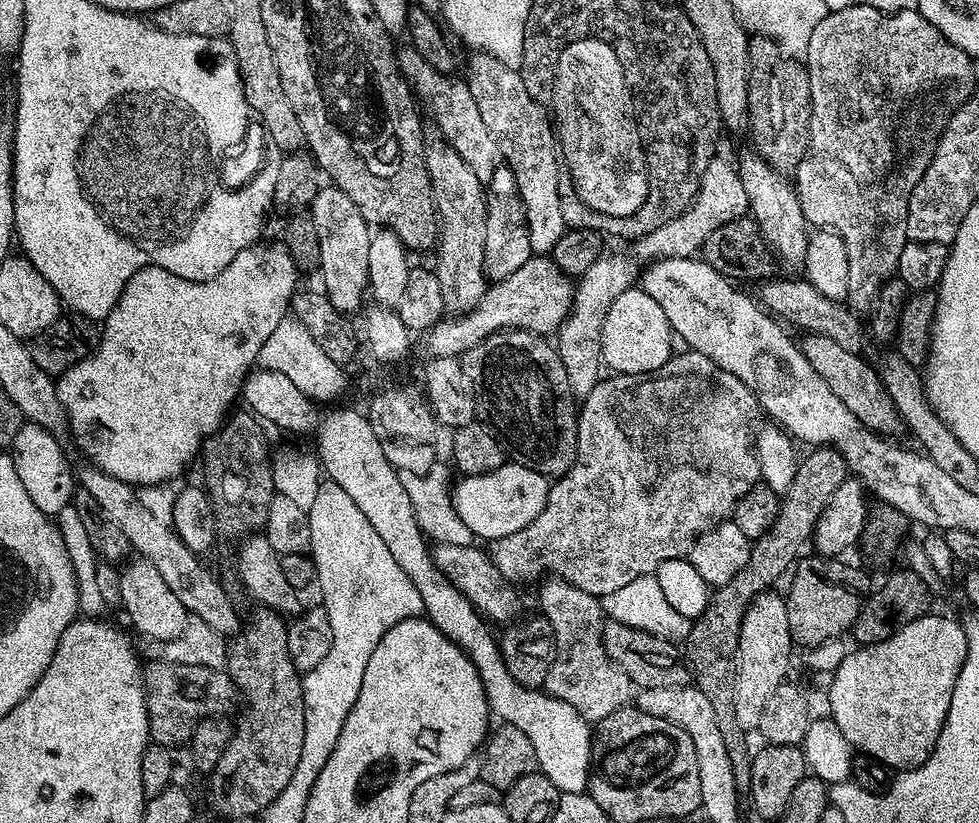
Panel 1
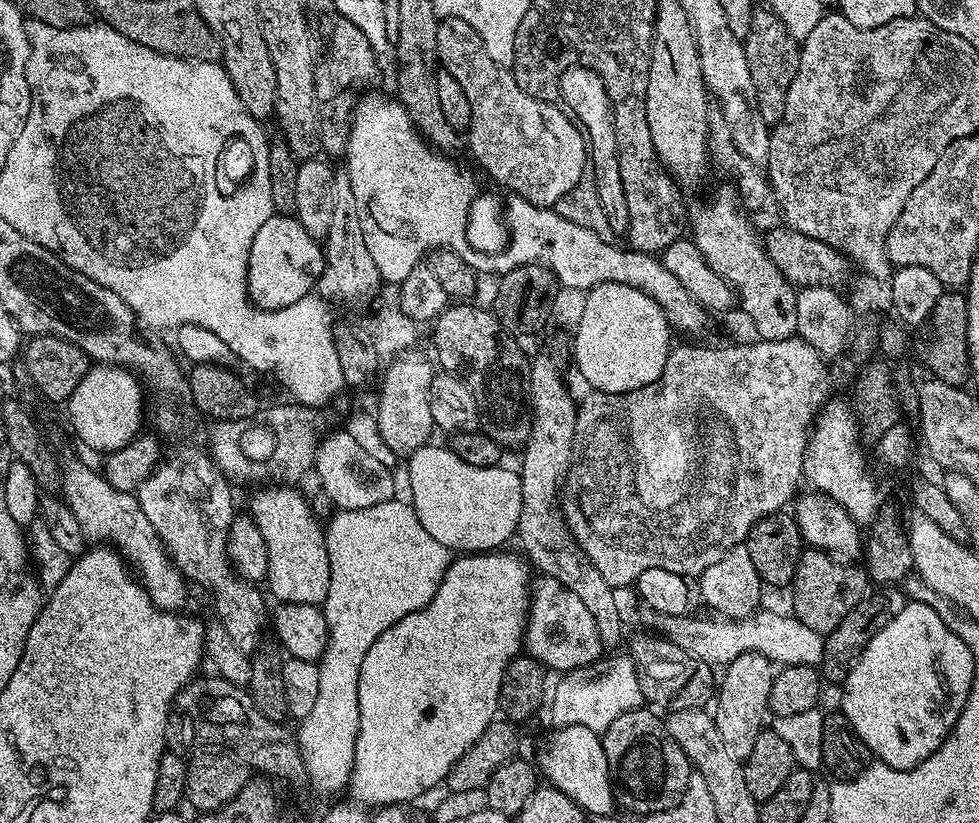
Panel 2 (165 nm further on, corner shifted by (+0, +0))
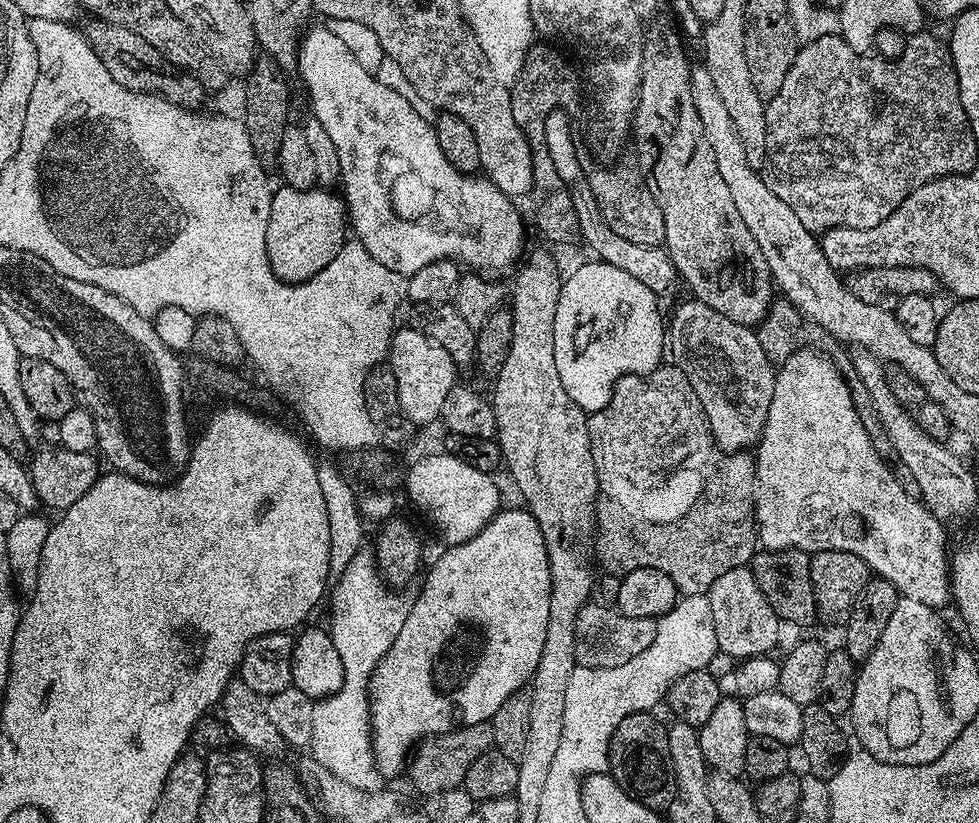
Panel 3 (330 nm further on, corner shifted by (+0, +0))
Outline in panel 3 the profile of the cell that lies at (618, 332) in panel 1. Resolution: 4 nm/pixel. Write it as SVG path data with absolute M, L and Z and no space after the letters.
M603 262L595 263L580 264L569 276L567 273L563 277L558 294L558 311L554 313L554 322L552 323L552 329L554 330L554 366L558 366L558 378L562 378L562 386L566 386L566 394L570 394L570 398L574 398L577 406L589 414L602 410L602 406L606 406L610 402L614 386L623 376L646 376L649 372L661 367L662 361L665 359L663 356L666 356L666 316L660 313L661 301L648 287L642 286L642 282L638 282L638 278L626 274L626 270L618 270L618 266L610 266Z

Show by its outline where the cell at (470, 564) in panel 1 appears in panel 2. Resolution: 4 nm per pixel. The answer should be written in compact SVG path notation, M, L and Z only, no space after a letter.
M547 574L537 575L530 585L528 625L524 628L522 648L527 655L536 657L545 669L556 671L556 674L587 669L587 664L606 651L600 625L594 622L594 614L586 610L586 602L582 602L574 590L562 586L558 578Z

